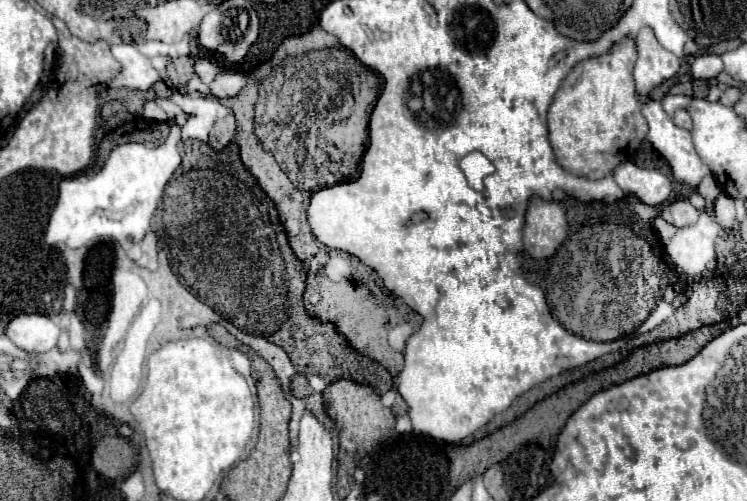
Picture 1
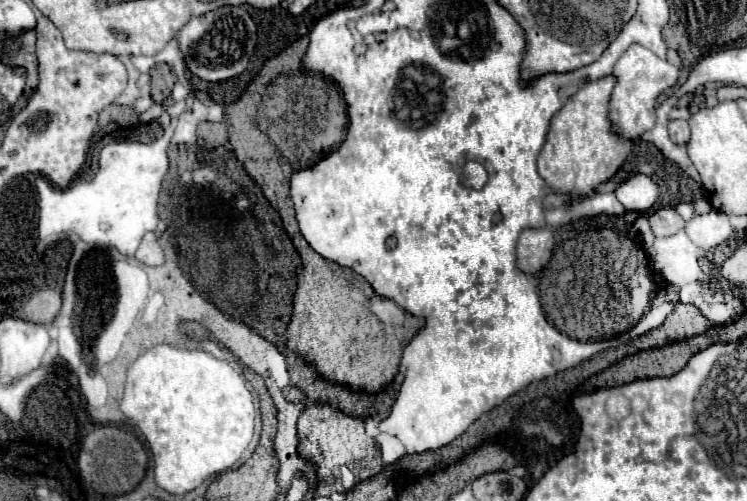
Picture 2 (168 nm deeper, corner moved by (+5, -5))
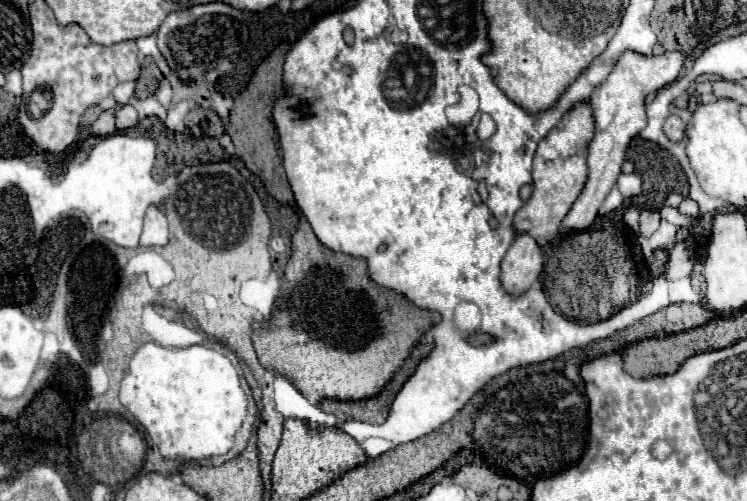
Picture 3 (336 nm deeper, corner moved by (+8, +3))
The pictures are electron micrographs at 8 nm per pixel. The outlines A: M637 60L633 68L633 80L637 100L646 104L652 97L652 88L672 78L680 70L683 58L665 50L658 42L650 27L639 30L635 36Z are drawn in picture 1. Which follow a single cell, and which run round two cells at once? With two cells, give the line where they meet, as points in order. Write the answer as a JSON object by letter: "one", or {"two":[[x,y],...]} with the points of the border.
{"A":"one"}

